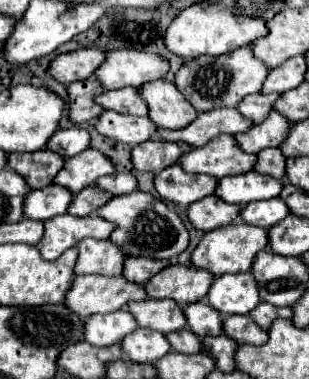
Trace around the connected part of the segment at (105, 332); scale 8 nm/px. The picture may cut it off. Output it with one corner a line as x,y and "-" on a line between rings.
124,309
106,315
96,313
84,321
84,341
96,347
108,347
108,345
116,345
124,335
132,333
134,329
136,329
136,321

